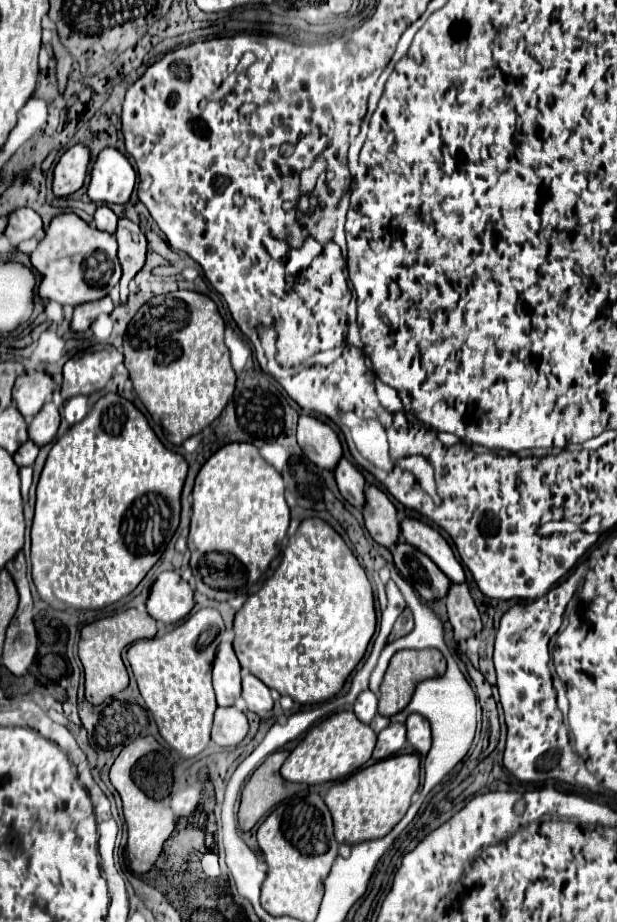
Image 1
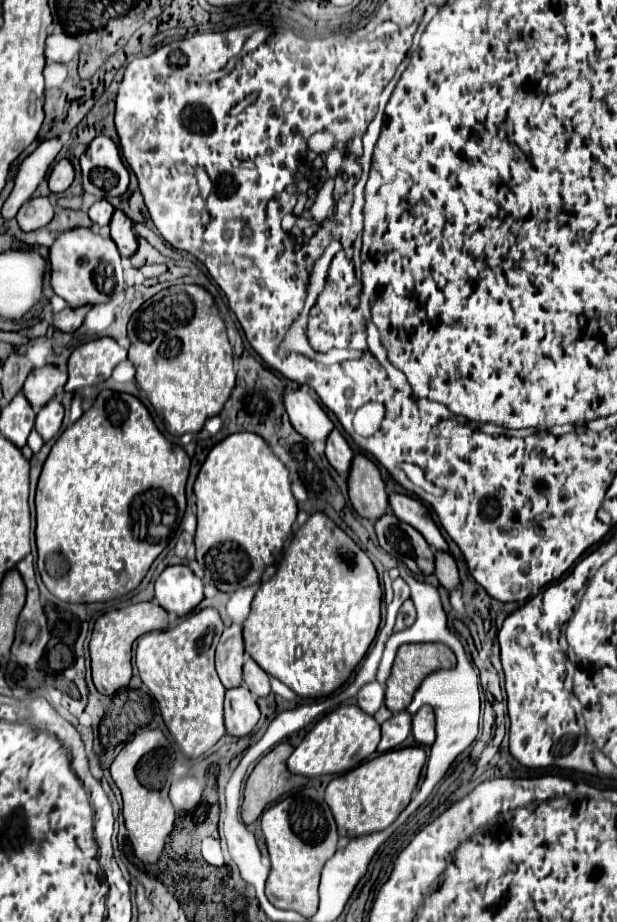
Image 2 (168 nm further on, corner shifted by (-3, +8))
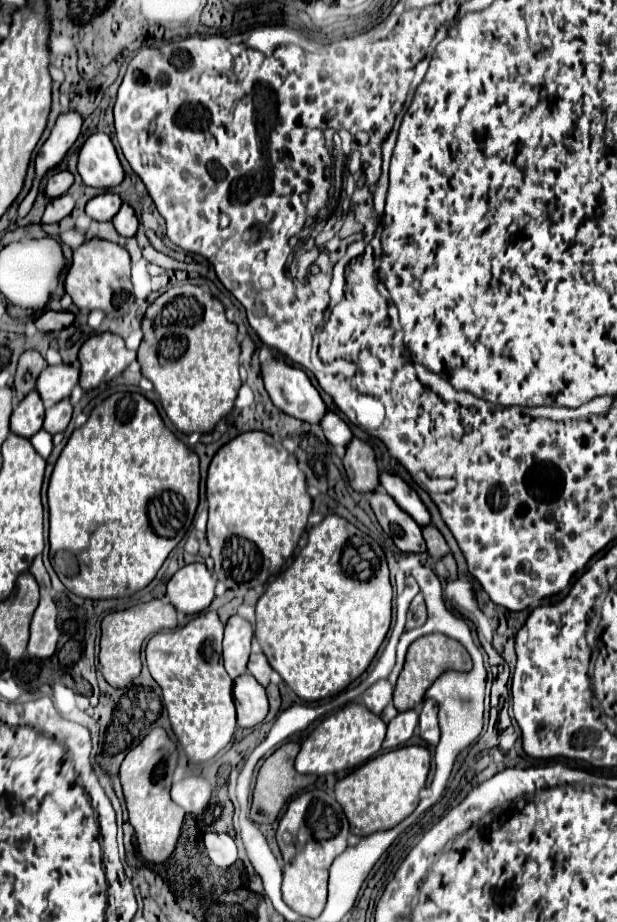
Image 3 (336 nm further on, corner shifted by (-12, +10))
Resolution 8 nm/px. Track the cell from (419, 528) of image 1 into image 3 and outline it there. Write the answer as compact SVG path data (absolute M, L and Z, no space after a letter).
M381 474L381 486L387 490L387 494L401 506L401 510L405 510L419 526L429 526L431 524L431 514L425 508L425 504L421 502L419 494L407 484L403 482L403 478L395 476L395 474Z

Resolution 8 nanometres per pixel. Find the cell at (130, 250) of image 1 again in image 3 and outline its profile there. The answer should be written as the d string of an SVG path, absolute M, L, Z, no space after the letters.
M123 204L119 214L113 218L113 224L117 228L117 232L121 236L135 236L137 232L137 216L135 216L135 210L129 206L129 204Z

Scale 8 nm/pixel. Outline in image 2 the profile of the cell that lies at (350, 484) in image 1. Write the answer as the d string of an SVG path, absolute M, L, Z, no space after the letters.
M334 428L328 438L326 438L326 458L328 462L336 468L336 472L340 472L344 478L348 476L348 470L350 470L350 462L352 462L352 448L350 444L346 442L346 438Z

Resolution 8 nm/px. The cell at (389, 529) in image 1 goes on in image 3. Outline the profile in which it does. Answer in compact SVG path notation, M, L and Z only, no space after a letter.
M353 438L351 444L347 446L347 454L343 458L345 470L347 470L347 478L349 484L355 492L375 492L379 488L379 468L377 468L377 460L375 460L375 452L373 448L359 440Z

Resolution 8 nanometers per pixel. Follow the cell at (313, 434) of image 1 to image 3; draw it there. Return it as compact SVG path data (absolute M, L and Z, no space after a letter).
M273 360L263 366L263 380L279 410L307 424L321 424L327 406L303 370Z

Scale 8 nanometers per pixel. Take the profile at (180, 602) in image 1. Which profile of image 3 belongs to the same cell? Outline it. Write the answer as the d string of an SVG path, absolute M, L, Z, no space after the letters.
M203 562L187 564L167 582L167 598L179 612L199 614L215 598L215 580Z

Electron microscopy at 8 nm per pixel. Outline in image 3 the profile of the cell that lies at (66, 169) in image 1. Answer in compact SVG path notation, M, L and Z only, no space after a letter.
M61 170L57 174L53 174L49 180L47 180L47 186L45 186L45 194L47 198L57 198L57 196L63 196L71 184L75 182L73 174L69 170Z

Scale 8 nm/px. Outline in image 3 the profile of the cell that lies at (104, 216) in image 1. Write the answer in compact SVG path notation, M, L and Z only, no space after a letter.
M103 192L103 194L99 194L87 202L85 212L89 218L93 218L97 222L109 222L119 212L121 204L123 202L115 192Z

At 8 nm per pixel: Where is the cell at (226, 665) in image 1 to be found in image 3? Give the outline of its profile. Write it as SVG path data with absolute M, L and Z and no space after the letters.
M231 616L225 626L223 637L223 663L227 674L235 680L243 672L247 672L247 660L251 654L251 638L253 626L241 618Z

